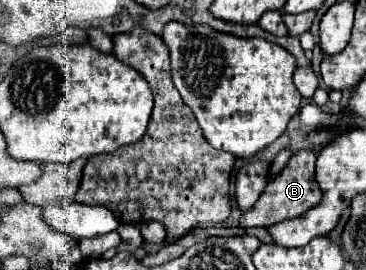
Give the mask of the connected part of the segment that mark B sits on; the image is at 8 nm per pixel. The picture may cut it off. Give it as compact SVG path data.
M311 149L297 151L289 159L285 169L271 179L271 183L267 185L267 189L263 191L255 207L239 219L239 225L241 227L271 227L279 221L295 219L303 215L305 211L309 211L309 207L317 207L317 203L323 199L323 191L319 183L315 183L315 159L317 159L317 153Z

